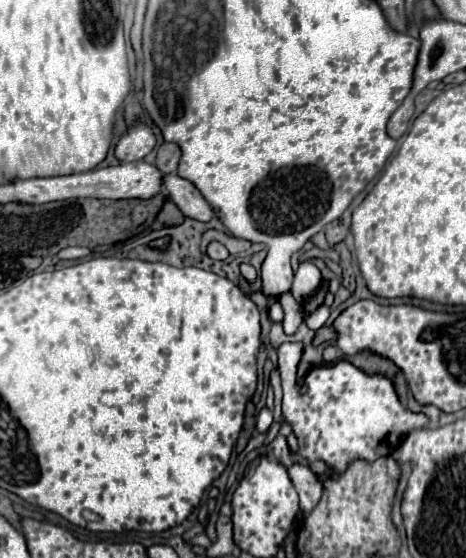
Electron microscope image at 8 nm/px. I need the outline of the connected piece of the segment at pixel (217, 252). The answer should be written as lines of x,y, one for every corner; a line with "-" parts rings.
212,241
212,243
208,245
208,255
210,255
212,259
220,259
220,261
224,261
230,253
228,253
228,249
226,249
222,243

